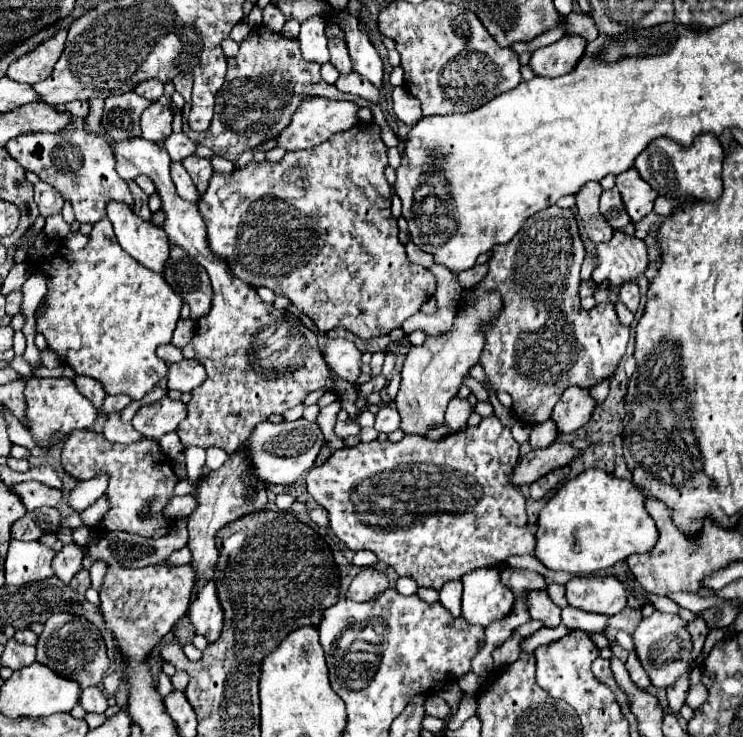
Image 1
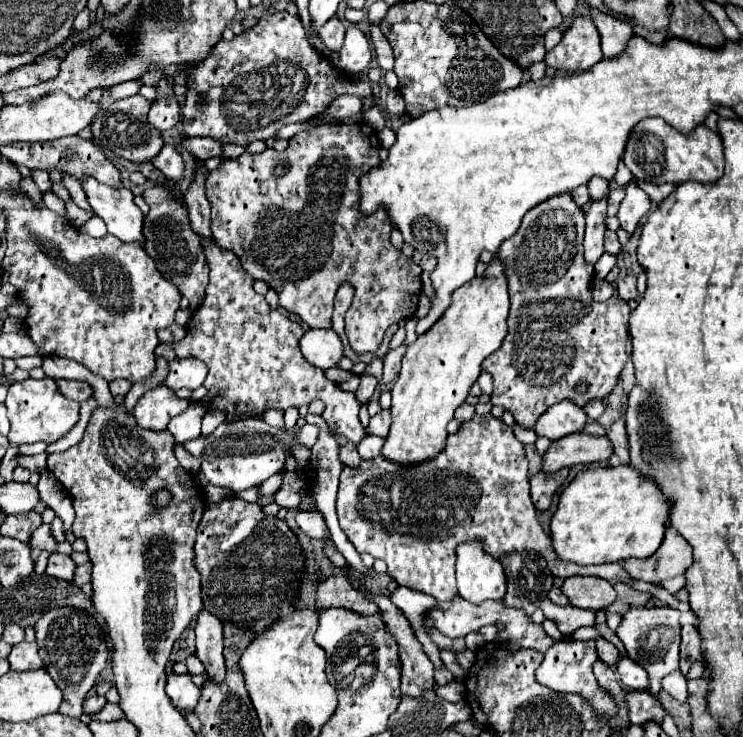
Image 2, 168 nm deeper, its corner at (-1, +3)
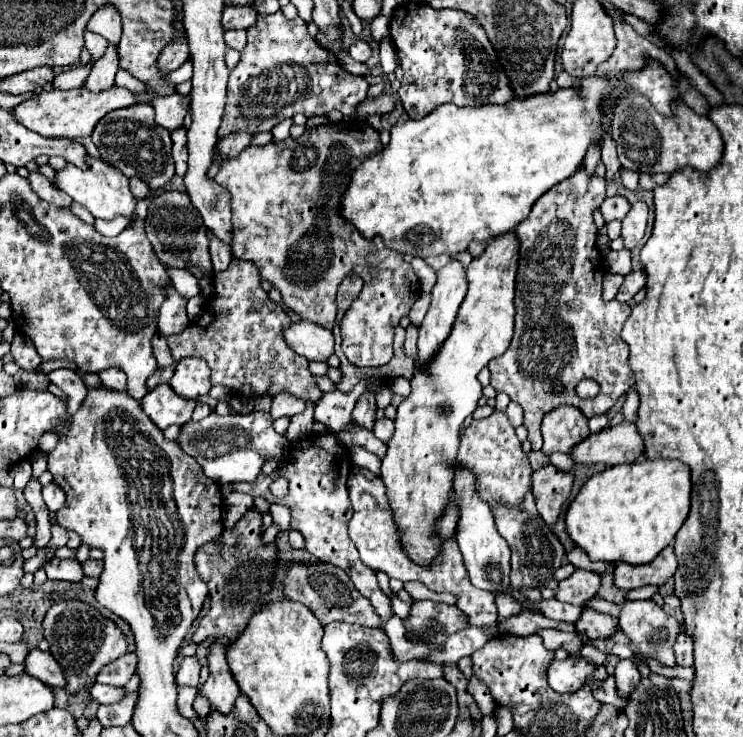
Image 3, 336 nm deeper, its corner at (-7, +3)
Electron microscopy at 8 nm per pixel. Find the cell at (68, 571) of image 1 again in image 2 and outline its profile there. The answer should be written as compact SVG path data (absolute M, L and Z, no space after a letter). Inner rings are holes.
M56 551L48 559L46 575L52 575L52 577L58 577L58 579L64 579L64 581L72 581L74 569L76 569L76 563L72 561L72 557Z

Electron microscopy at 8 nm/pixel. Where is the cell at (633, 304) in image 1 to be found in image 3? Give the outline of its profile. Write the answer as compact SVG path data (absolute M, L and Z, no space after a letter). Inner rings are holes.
M642 269L638 271L632 271L624 277L624 283L620 285L618 293L616 293L616 301L620 303L628 303L640 289L644 289L646 285L646 273Z

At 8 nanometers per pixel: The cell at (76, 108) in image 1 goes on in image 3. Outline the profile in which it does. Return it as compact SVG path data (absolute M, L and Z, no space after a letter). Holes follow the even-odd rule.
M108 45L104 57L100 61L94 63L84 87L88 91L102 91L114 85L114 75L118 71L118 55L116 55L116 47Z

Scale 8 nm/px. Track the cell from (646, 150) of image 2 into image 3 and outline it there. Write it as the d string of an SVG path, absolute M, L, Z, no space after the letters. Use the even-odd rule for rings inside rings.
M636 91L624 93L620 95L620 103L616 103L616 107L612 109L612 139L616 141L618 147L618 159L622 163L624 169L630 171L638 171L638 173L672 173L678 167L694 167L698 171L708 171L710 167L718 165L718 161L722 159L722 137L718 127L702 115L696 115L684 101L674 101L672 103L672 115L664 117L660 113L656 113L656 109L652 107L652 103Z

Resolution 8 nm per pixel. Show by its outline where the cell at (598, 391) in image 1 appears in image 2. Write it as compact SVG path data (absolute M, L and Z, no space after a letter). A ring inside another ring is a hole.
M594 399L594 401L590 401L590 403L588 403L588 407L586 407L584 411L586 411L588 419L596 421L596 419L598 419L598 417L604 413L604 401L600 401L600 399Z

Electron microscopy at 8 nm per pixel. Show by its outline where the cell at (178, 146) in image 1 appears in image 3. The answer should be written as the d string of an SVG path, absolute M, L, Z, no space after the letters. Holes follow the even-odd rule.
M248 131L232 133L232 135L228 135L228 137L224 137L224 139L218 141L218 151L220 151L220 155L224 159L236 157L236 155L240 155L252 143L252 139L254 139L254 135L248 133Z

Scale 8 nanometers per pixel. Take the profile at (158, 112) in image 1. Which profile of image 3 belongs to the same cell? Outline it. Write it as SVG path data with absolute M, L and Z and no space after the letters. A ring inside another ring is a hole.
M174 93L168 97L154 97L150 103L156 111L156 123L168 131L174 131L178 127L182 127L184 117L190 109L190 101L188 97Z

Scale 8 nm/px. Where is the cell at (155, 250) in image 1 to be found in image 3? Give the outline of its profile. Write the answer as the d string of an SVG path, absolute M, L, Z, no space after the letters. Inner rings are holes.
M88 155L86 159L86 169L80 169L76 165L66 165L64 169L56 171L52 185L60 191L64 191L66 195L70 195L76 203L80 203L82 207L86 207L96 219L114 219L116 215L126 215L126 217L134 217L134 195L128 189L128 177L124 177L120 171L116 171L116 167Z

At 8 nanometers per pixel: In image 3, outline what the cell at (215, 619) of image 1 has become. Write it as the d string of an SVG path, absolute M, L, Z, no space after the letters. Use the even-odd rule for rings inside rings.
M212 643L208 647L208 667L210 677L200 687L200 693L208 699L210 707L222 715L228 715L234 707L234 701L240 695L238 683L232 679L226 663L226 647L222 643Z

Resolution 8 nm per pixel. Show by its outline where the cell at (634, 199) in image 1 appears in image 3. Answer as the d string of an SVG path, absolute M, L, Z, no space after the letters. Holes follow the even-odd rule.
M636 201L630 209L630 213L622 221L622 239L626 249L634 249L640 239L646 233L646 217L648 217L648 207L644 201Z

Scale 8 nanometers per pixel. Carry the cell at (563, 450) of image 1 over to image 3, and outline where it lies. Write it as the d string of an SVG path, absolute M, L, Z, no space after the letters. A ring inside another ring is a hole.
M622 421L578 443L570 457L580 463L620 465L636 461L640 455L644 455L644 439L636 423Z

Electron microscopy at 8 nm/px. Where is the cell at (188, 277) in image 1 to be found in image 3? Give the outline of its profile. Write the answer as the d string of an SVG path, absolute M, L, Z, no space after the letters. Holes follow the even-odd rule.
M162 191L148 205L146 217L146 235L156 251L160 263L170 267L188 267L188 263L196 263L204 267L204 271L212 271L210 253L208 253L208 227L204 227L200 213L192 207L190 197L180 191Z

